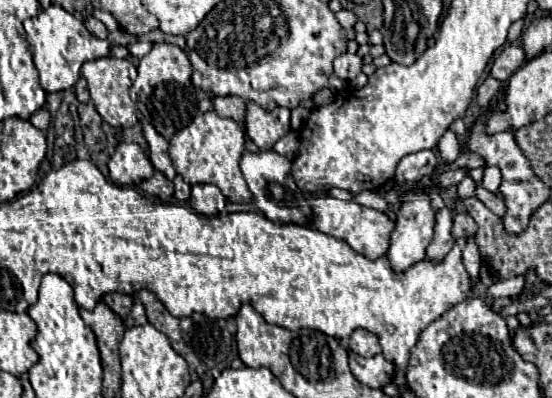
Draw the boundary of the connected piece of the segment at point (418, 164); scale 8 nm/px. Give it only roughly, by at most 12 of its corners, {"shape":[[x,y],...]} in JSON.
{"shape":[[420,150],[400,160],[394,179],[413,184],[430,176],[436,154]]}

